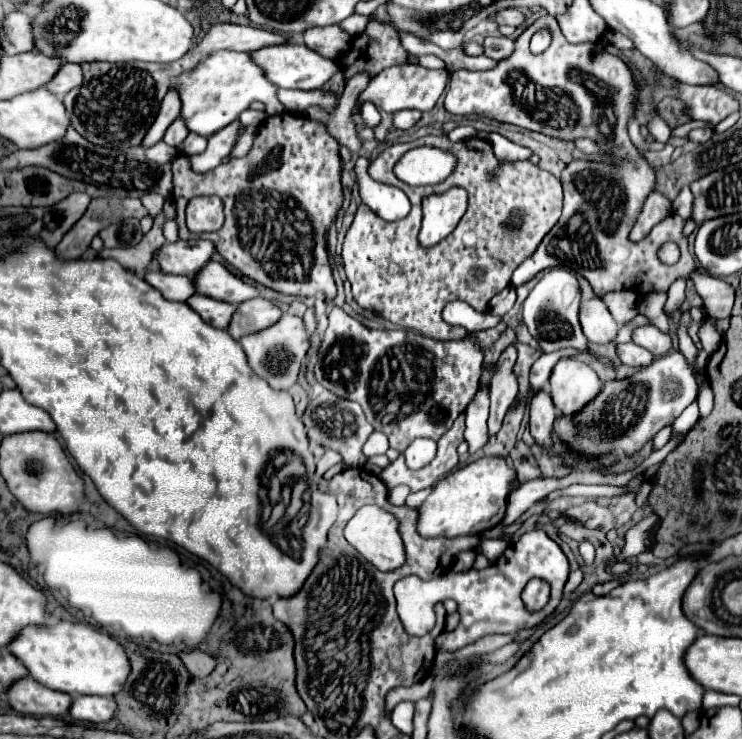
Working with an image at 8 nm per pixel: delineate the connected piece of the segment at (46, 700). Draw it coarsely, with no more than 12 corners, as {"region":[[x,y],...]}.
{"region":[[14,680],[6,696],[16,712],[66,716],[68,694]]}

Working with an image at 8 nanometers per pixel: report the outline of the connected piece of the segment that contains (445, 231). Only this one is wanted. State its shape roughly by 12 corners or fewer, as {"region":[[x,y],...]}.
{"region":[[464,190],[424,200],[418,242],[440,244],[466,210]]}

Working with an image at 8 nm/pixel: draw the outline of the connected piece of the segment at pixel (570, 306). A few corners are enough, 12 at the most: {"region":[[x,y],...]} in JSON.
{"region":[[550,268],[522,306],[544,352],[590,350],[578,322],[580,286],[568,268]]}

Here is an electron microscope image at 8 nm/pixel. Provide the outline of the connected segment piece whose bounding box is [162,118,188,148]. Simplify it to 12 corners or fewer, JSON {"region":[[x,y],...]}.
{"region":[[180,118],[168,126],[164,140],[168,146],[178,148],[188,130]]}

